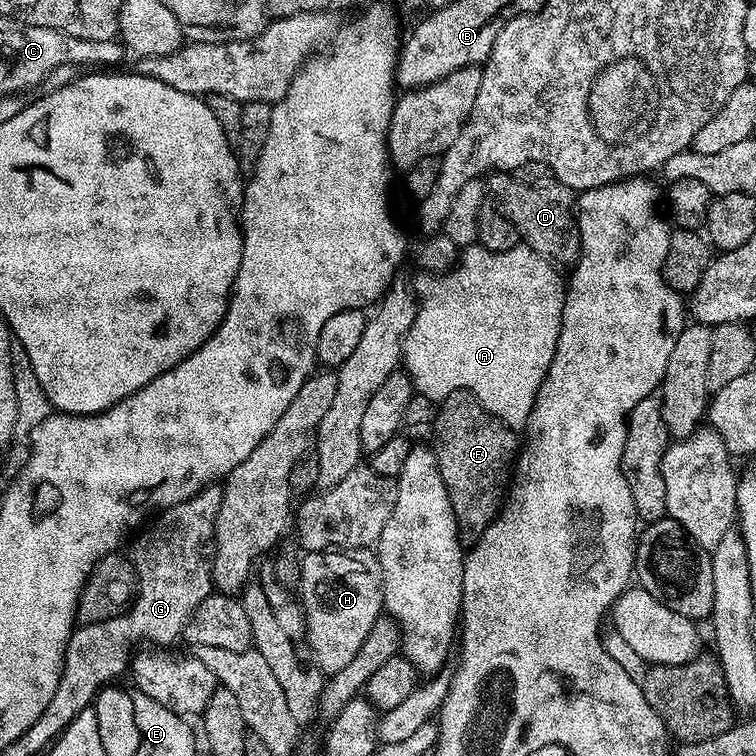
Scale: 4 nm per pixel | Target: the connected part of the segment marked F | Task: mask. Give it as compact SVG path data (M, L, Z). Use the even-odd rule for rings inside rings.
M471 398L449 399L437 411L435 428L436 461L454 510L460 543L471 546L479 542L482 534L486 534L505 503L518 459L517 433Z

